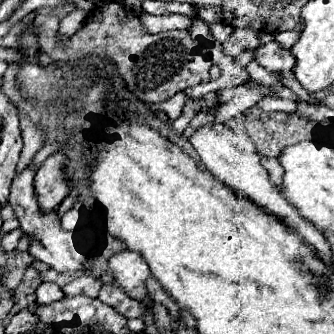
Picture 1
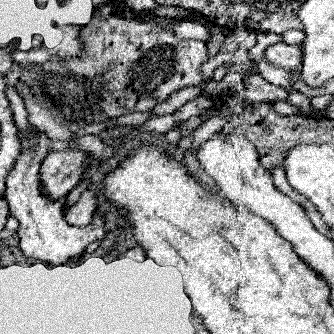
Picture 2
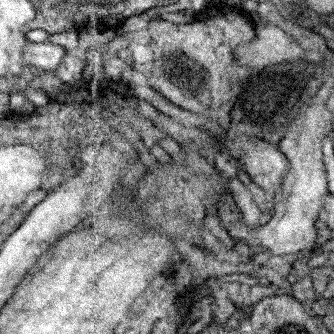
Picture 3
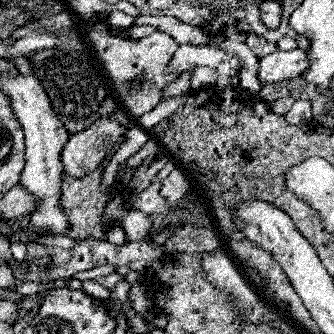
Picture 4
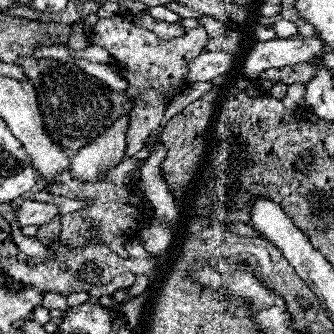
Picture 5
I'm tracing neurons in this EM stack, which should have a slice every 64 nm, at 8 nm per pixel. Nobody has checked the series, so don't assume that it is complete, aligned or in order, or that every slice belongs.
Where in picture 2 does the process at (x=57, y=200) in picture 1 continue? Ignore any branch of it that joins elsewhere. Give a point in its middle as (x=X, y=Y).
(x=62, y=171)

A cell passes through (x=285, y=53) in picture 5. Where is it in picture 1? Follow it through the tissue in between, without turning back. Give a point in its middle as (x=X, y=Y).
(x=275, y=59)

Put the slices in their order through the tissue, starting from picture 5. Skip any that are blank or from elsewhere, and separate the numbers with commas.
5, 4, 3, 2, 1

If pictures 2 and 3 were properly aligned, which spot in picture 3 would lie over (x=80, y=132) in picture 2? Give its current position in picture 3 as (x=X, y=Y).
(x=253, y=132)

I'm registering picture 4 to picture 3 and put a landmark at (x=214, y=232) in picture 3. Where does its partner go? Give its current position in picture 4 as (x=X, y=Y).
(x=128, y=225)

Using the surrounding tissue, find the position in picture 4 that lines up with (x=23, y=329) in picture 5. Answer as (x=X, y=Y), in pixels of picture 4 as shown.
(x=6, y=316)

